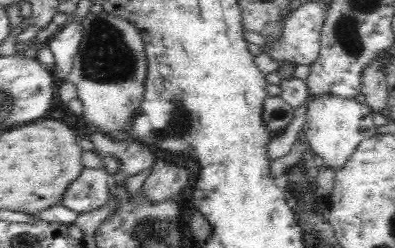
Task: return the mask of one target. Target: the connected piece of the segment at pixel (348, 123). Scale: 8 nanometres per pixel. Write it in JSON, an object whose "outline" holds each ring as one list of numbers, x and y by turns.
{"outline":[[308,96,308,106,303,124,304,132,311,149,317,153,317,165,320,169,331,169,334,173,341,171,359,143,376,135,376,125,371,120,372,110,355,98,345,99,331,96]]}

